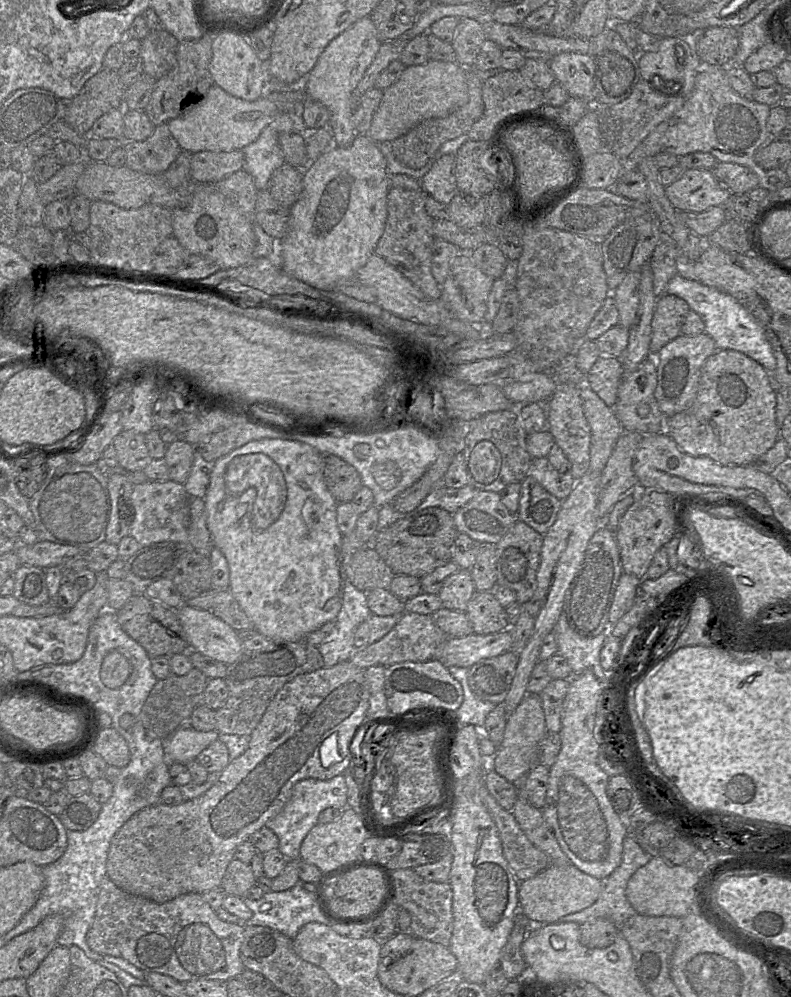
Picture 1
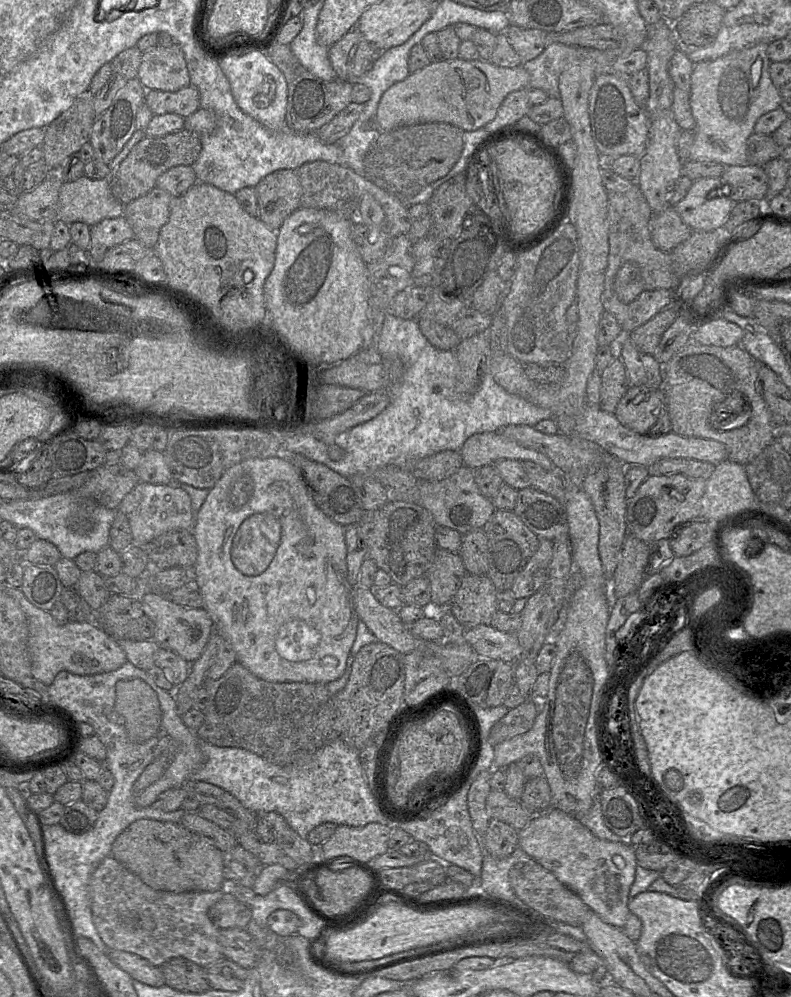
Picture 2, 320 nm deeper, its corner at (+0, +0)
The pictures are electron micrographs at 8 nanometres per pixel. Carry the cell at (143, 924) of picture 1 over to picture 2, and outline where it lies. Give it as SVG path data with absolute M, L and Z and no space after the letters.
M112 855L104 858L89 881L89 897L94 926L106 946L113 950L121 950L136 954L156 967L161 967L172 958L183 957L201 967L224 958L219 943L219 932L209 918L209 909L223 896L225 889L213 892L192 891L172 893L154 890L146 885L137 875L118 862Z

